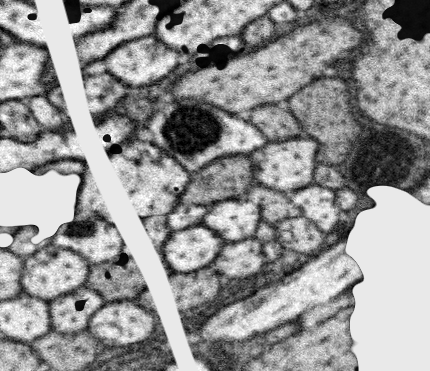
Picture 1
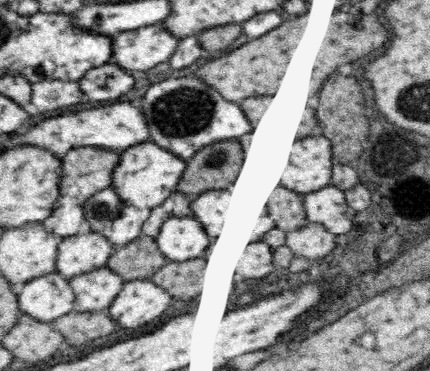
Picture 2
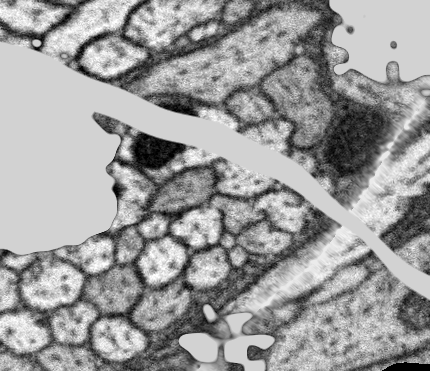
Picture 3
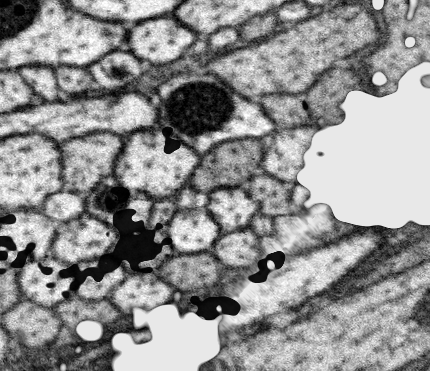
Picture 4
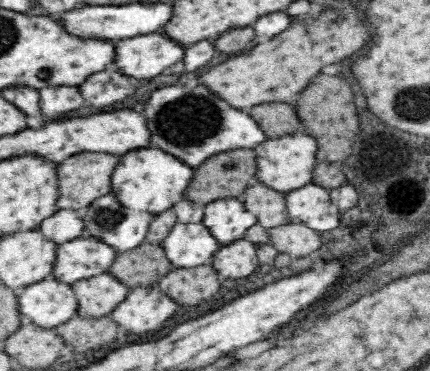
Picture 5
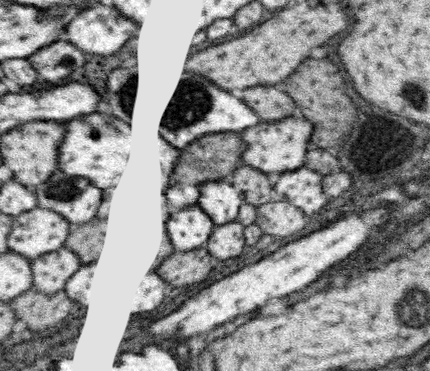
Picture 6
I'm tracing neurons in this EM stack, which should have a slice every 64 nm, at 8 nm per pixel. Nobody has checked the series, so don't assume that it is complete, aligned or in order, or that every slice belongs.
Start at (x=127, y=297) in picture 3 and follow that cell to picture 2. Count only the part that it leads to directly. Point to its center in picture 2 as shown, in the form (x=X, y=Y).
(x=142, y=259)

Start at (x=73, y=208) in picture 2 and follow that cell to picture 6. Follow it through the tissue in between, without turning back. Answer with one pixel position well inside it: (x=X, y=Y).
(x=16, y=198)

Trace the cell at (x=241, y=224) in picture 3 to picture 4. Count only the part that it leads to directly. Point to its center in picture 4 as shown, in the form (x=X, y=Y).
(x=275, y=197)

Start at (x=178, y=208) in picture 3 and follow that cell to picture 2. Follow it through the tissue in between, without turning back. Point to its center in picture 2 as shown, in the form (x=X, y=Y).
(x=215, y=167)

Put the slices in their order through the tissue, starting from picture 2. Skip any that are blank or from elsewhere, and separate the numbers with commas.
2, 5, 4, 6, 1, 3

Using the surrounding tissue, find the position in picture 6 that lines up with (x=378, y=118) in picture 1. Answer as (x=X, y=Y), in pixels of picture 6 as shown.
(x=368, y=104)

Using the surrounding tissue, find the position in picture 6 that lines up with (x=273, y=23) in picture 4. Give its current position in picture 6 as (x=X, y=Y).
(x=258, y=13)

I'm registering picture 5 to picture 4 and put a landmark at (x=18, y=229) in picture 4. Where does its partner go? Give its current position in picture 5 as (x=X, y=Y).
(x=11, y=256)

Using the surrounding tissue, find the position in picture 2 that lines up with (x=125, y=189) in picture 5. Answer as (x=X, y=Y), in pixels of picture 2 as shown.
(x=118, y=187)

